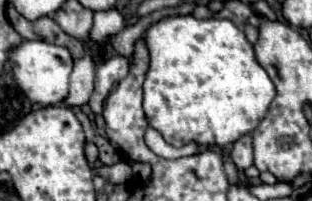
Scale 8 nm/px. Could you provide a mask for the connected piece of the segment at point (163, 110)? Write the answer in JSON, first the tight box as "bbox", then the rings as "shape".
{"bbox":[143,16,275,148],"shape":[[[195,16],[163,18],[147,28],[145,42],[151,54],[151,66],[143,84],[143,110],[149,126],[161,132],[161,136],[175,148],[181,148],[191,140],[201,146],[229,146],[239,140],[239,136],[257,128],[275,98],[275,86],[255,60],[253,44],[245,38],[243,30],[229,20],[197,20]]]}

